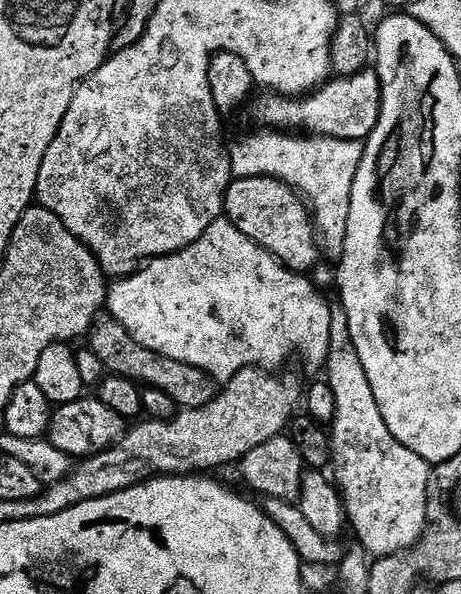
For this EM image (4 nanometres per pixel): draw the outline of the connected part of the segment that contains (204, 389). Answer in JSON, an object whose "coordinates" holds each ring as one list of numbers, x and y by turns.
{"coordinates":[[108,315,98,316,93,322,93,328,87,334,87,347,99,355,103,367,114,377,126,377,137,382,142,387,158,389,171,395,181,409,194,409,207,407,216,399,219,392,218,382,213,376,204,373,199,367,191,367,187,363,179,363,175,359,167,359,167,355,159,355,143,343,139,343,114,317]]}

